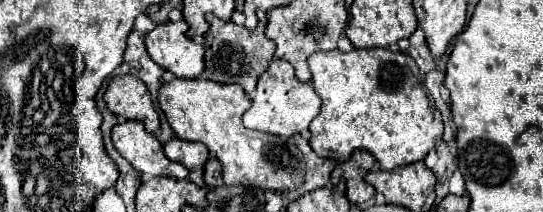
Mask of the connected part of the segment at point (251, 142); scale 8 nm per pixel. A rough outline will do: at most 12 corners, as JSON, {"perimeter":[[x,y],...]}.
{"perimeter":[[204,78],[162,84],[180,140],[206,144],[228,186],[304,184],[292,140],[244,128],[250,98]]}

